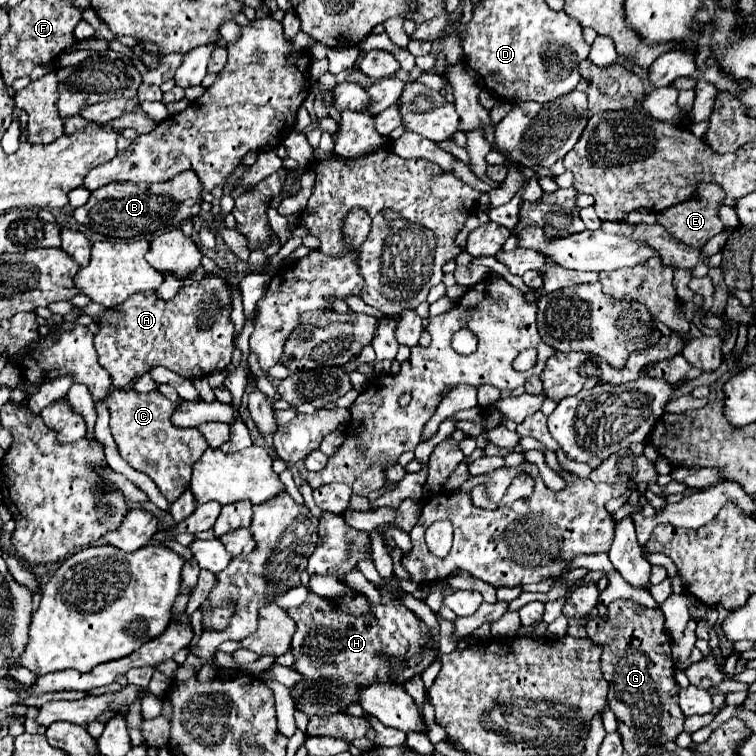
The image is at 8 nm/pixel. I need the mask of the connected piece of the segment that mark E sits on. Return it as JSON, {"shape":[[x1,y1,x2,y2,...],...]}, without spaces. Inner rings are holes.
{"shape":[[698,183,692,199,676,203,664,211,658,211,656,219,670,235,676,235,676,239,680,239,684,243,692,243,692,247,702,247,710,237,714,237,716,233,720,233,724,229,724,223,718,217,718,211,724,205,724,199,726,199,726,191,720,185]]}

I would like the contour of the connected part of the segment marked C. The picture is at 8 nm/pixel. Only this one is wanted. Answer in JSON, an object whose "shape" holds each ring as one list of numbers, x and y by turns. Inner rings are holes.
{"shape":[[114,389,106,397,110,411,110,429,114,441,120,449,120,455,138,471,152,477,162,495,172,503,182,491,190,485,192,465,202,457,208,449,204,435,192,429,180,429,172,423,172,413,180,409,184,399,172,403,160,395,160,391,150,391,148,395,140,395,134,389]]}

